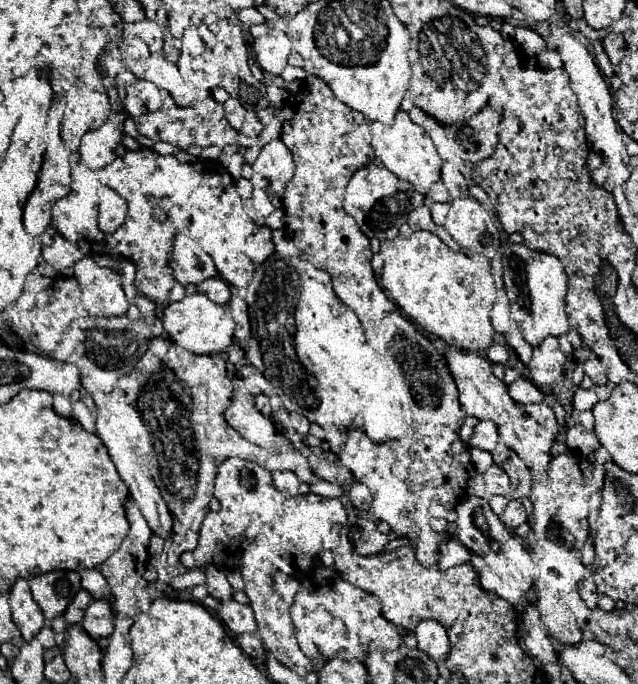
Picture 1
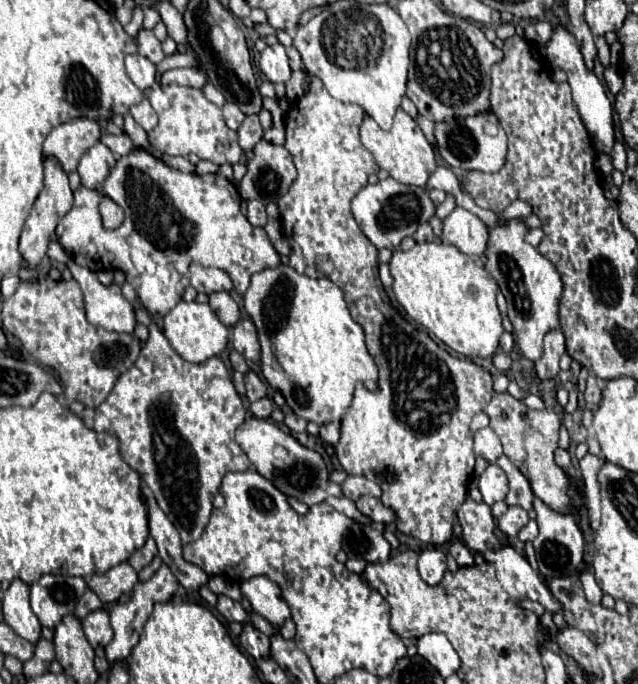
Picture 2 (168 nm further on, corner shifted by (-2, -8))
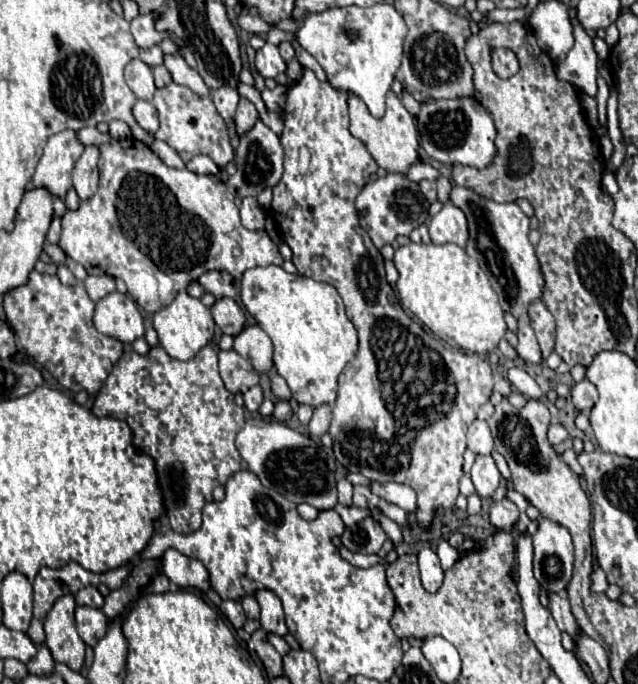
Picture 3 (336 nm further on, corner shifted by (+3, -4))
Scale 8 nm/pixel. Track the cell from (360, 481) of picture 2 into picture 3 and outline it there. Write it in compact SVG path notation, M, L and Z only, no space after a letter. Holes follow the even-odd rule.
M372 482L370 490L376 496L380 496L380 498L384 498L384 500L400 506L406 512L414 512L416 510L416 492L410 486L396 484L396 482L386 482L386 484Z

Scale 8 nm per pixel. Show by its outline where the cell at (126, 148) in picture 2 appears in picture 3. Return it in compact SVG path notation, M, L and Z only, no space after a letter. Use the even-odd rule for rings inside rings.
M82 128L82 130L78 132L78 140L80 140L84 146L88 146L88 144L100 146L100 144L110 144L110 142L114 142L114 138L112 138L108 132L98 132L98 128Z

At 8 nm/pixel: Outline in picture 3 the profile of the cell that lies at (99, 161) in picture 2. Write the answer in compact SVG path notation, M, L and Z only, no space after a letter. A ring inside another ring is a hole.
M86 146L84 154L78 158L72 170L72 182L82 200L92 198L98 188L98 158L100 150L96 146Z

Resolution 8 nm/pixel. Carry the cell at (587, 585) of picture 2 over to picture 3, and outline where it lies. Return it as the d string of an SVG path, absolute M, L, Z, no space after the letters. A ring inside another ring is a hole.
M594 562L594 570L592 570L590 580L592 580L592 592L606 592L606 588L608 588L606 574L604 574L604 570L596 562Z

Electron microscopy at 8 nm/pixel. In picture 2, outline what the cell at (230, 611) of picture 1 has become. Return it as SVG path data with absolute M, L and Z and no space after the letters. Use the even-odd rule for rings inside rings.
M249 621L243 624L243 634L239 636L239 643L256 660L260 657L267 658L269 656L269 650L271 650L269 636L261 634L259 630L255 630Z

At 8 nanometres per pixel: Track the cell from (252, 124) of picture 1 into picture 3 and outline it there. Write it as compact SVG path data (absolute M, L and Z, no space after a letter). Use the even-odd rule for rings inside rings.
M240 98L236 116L234 116L234 126L236 126L236 134L242 136L244 132L248 132L248 128L252 128L252 124L256 124L258 120L258 112L254 108L254 104L246 98Z

